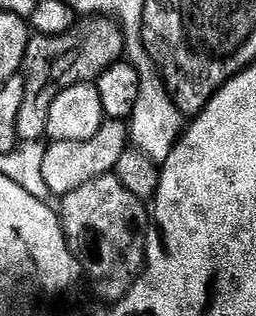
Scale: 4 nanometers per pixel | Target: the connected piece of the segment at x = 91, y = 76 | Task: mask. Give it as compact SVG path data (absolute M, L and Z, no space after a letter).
M87 16L78 19L77 24L67 30L67 34L34 35L27 46L23 65L25 97L19 110L18 141L42 139L47 126L47 110L51 110L54 98L63 90L67 90L67 86L95 82L125 55L125 40L121 27L116 20L108 16Z

